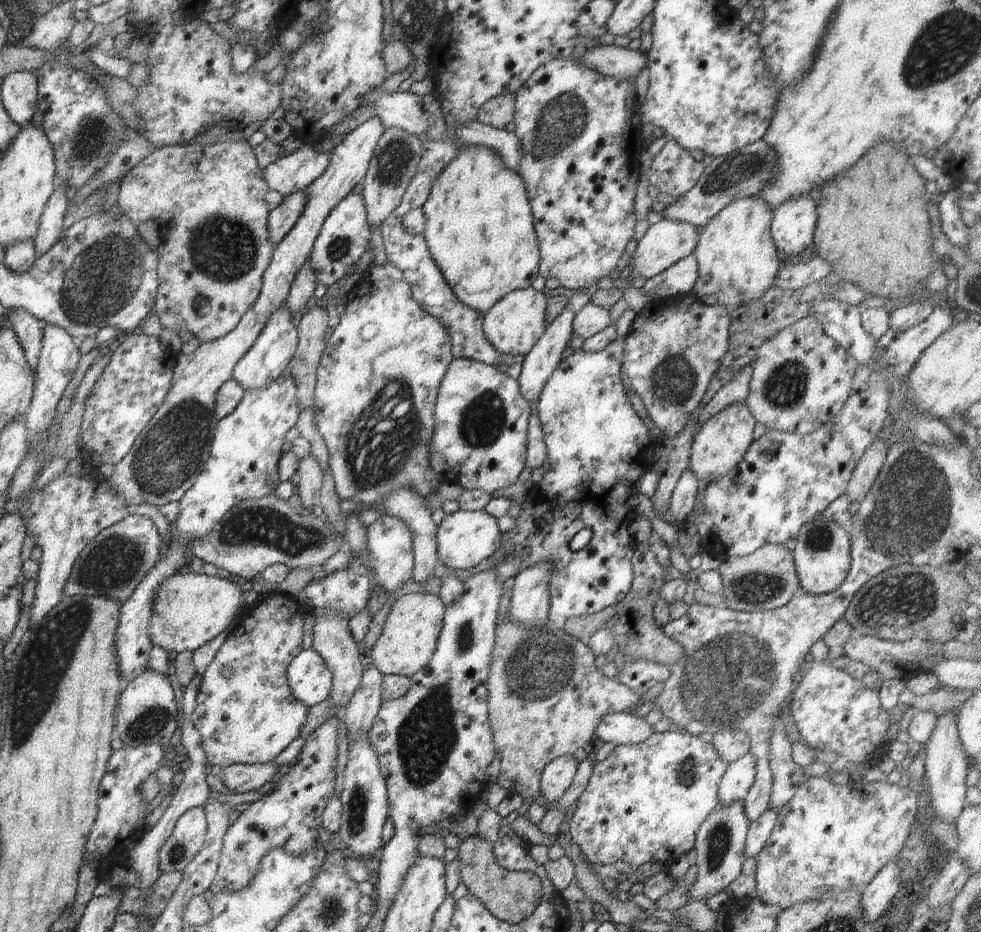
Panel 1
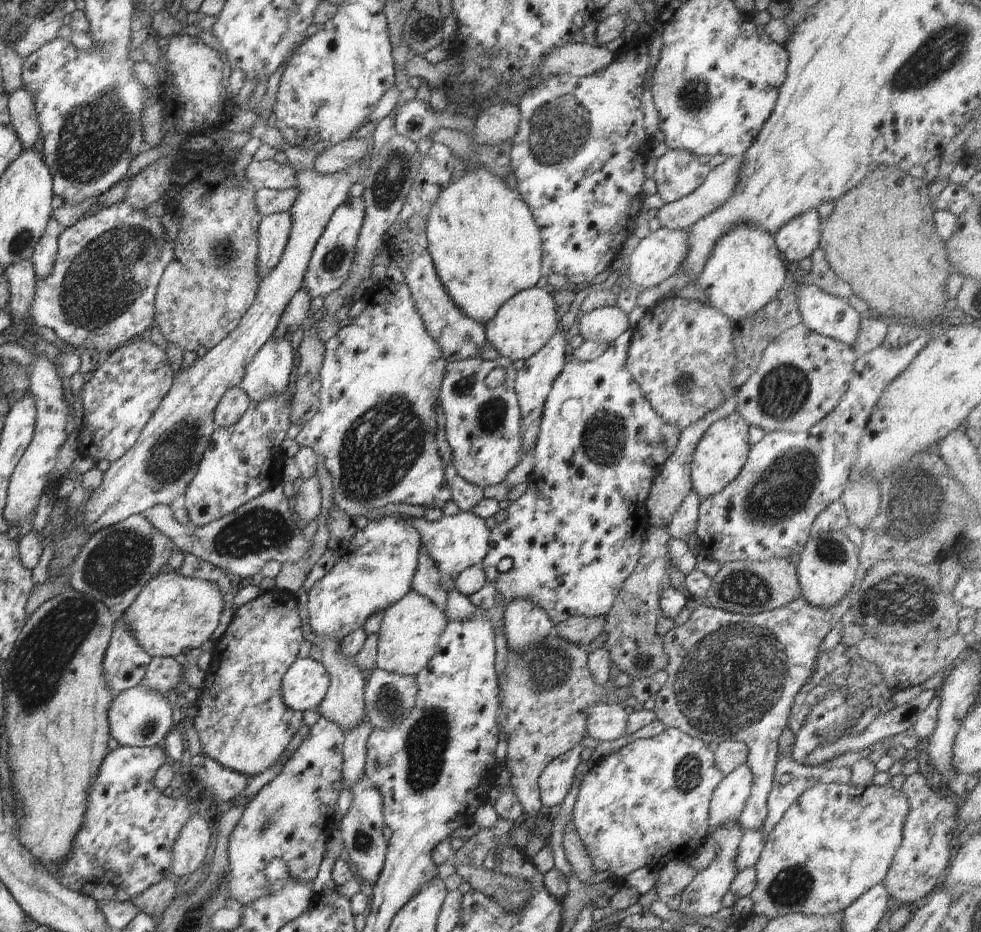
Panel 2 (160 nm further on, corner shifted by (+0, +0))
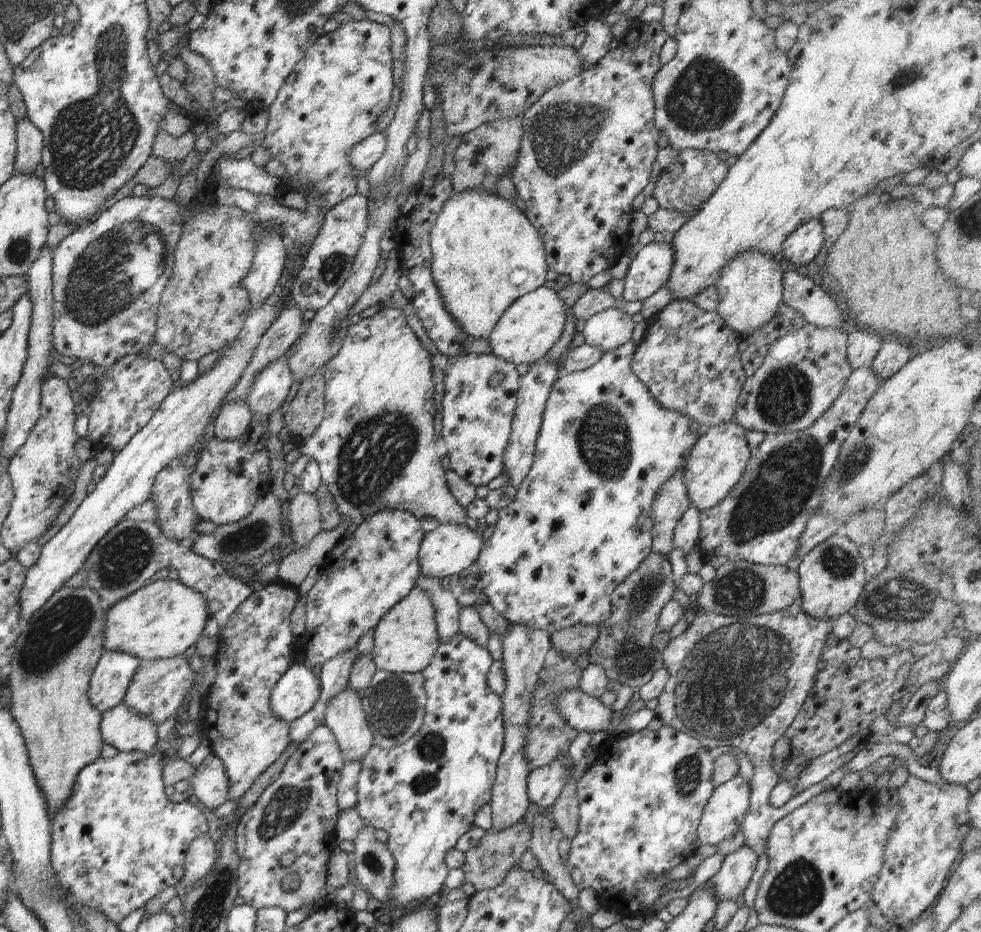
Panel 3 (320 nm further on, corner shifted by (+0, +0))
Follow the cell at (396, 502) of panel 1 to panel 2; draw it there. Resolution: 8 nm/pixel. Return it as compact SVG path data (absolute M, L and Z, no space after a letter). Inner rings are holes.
M419 550L418 566L413 576L411 590L431 600L444 614L447 610L447 592L441 587L442 572L431 556Z

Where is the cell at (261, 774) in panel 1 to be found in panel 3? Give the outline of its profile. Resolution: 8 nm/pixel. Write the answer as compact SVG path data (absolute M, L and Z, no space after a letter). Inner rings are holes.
M213 753L208 754L204 762L195 768L190 782L201 807L214 811L228 800L230 780L222 762Z

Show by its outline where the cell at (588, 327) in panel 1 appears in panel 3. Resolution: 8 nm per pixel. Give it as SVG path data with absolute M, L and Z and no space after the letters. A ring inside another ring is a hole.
M610 308L588 318L581 333L589 346L600 348L604 354L631 340L635 326L627 313Z

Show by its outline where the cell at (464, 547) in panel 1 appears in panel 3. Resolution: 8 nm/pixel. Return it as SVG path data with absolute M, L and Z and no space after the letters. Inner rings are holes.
M439 524L432 532L424 533L419 551L420 573L440 580L459 576L476 563L484 541L480 530L470 530L466 524Z

